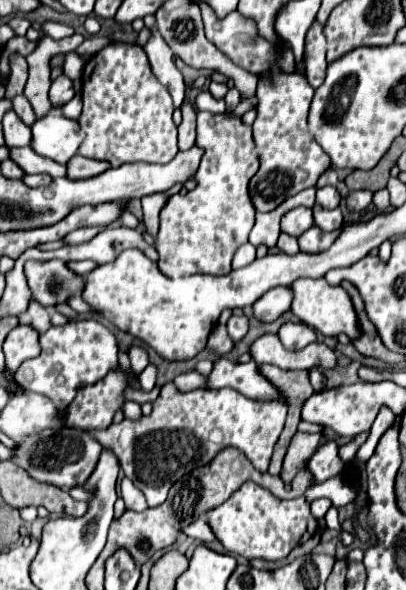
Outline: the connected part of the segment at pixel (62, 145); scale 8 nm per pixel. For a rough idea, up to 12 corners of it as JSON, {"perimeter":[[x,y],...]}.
{"perimeter":[[58,112],[30,126],[32,150],[66,164],[84,134]]}

